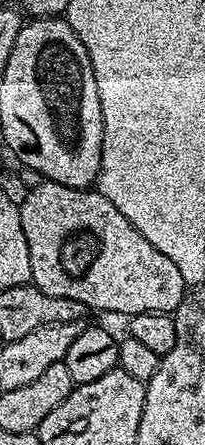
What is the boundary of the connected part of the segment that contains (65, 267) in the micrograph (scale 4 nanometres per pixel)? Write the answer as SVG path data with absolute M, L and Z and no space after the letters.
M42 181L37 186L28 188L24 193L26 194L25 200L22 198L19 206L23 221L23 237L27 237L27 253L31 253L32 286L38 287L40 291L51 297L71 297L71 301L79 301L87 309L93 310L94 307L97 311L114 311L117 315L125 315L124 317L132 317L139 313L159 313L160 311L172 313L177 310L187 293L187 288L175 261L171 261L171 257L163 257L163 253L159 253L159 249L155 249L155 245L151 245L151 241L147 241L147 237L143 237L143 233L139 233L139 229L135 229L135 225L131 225L131 221L127 221L127 217L123 217L123 213L119 213L119 209L115 209L115 205L111 205L111 201L107 201L107 197L103 197L100 190L68 187Z

